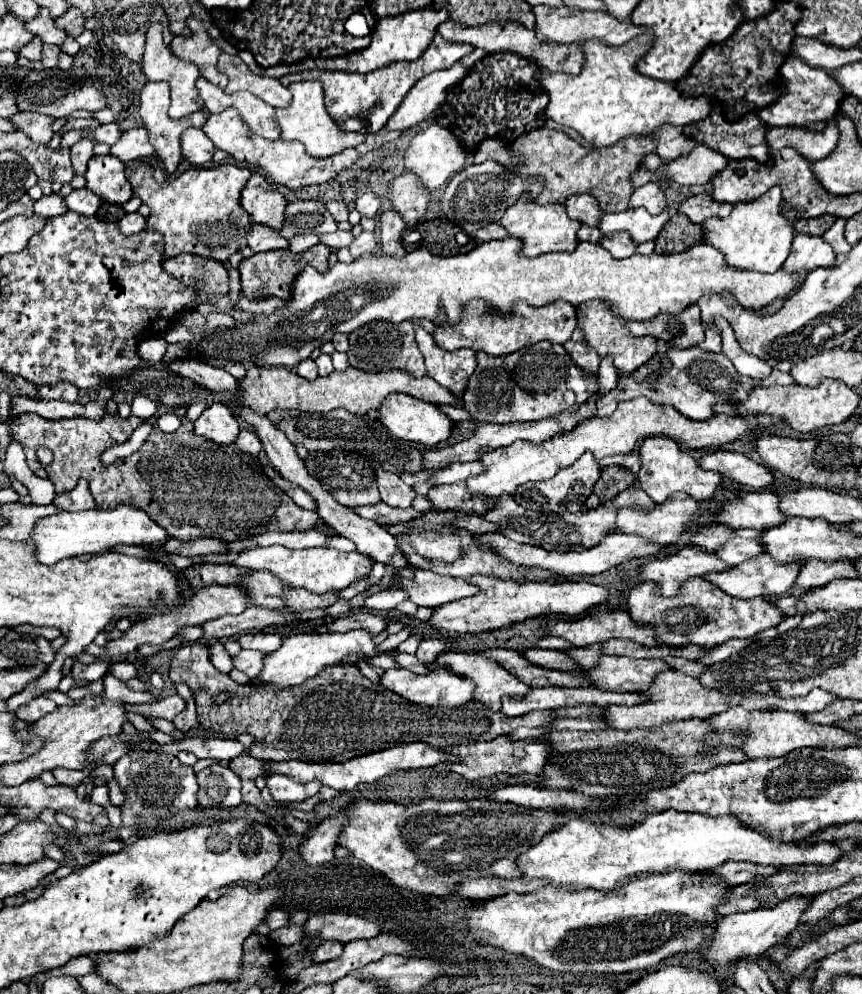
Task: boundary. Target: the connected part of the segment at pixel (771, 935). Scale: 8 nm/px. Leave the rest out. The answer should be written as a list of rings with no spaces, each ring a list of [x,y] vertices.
[[[790,896],[782,902],[778,902],[774,908],[760,908],[744,914],[730,914],[722,918],[722,924],[718,924],[718,936],[714,936],[712,944],[704,952],[704,958],[716,964],[728,964],[738,958],[756,958],[758,954],[764,954],[772,946],[780,944],[794,928],[798,928],[802,914],[810,906],[814,896]]]

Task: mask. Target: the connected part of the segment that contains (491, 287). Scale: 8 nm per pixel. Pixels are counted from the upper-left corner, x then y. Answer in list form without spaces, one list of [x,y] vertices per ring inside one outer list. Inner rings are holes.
[[[504,238],[504,240],[490,240],[490,242],[482,242],[478,244],[472,252],[468,254],[460,254],[460,256],[434,256],[430,254],[426,248],[418,248],[414,252],[408,252],[404,258],[394,258],[394,256],[362,256],[360,260],[354,260],[350,264],[344,262],[336,262],[332,268],[328,268],[326,272],[318,272],[312,266],[306,266],[294,280],[292,290],[290,290],[290,300],[286,300],[286,306],[280,308],[278,312],[272,314],[260,314],[254,316],[250,322],[236,322],[238,332],[242,332],[242,336],[250,336],[250,340],[256,340],[260,348],[268,348],[270,340],[266,340],[266,332],[270,332],[270,324],[282,324],[282,320],[290,320],[290,328],[286,328],[286,336],[282,336],[282,340],[286,340],[286,346],[278,346],[278,354],[282,358],[286,358],[288,368],[292,368],[300,358],[308,358],[312,354],[312,350],[306,350],[304,346],[308,346],[310,342],[310,332],[308,332],[308,324],[304,324],[304,316],[314,310],[314,318],[318,312],[318,338],[314,334],[314,348],[320,348],[324,342],[330,342],[334,334],[344,332],[350,334],[374,320],[388,320],[392,324],[400,324],[404,320],[430,320],[434,324],[440,324],[438,316],[444,308],[446,312],[446,324],[456,326],[462,320],[464,314],[464,306],[472,300],[484,300],[490,308],[494,308],[496,312],[510,312],[514,308],[514,302],[524,300],[530,306],[542,306],[554,300],[566,300],[574,306],[580,306],[588,300],[608,300],[614,306],[614,312],[626,320],[652,320],[658,314],[678,314],[680,310],[684,310],[688,304],[694,304],[700,296],[704,296],[704,292],[730,292],[736,300],[740,300],[740,304],[744,308],[752,308],[752,310],[762,310],[768,304],[772,304],[776,298],[788,296],[798,284],[798,274],[788,274],[786,270],[778,270],[774,274],[758,274],[758,272],[750,272],[750,270],[742,270],[742,268],[730,268],[726,264],[726,258],[720,250],[716,250],[712,244],[694,244],[684,252],[678,254],[634,254],[626,260],[616,260],[610,256],[610,252],[606,252],[606,248],[602,248],[600,244],[592,244],[592,242],[580,242],[576,246],[576,250],[572,254],[564,254],[564,252],[554,252],[554,254],[542,254],[536,258],[526,258],[520,254],[522,250],[522,240],[520,238]]]

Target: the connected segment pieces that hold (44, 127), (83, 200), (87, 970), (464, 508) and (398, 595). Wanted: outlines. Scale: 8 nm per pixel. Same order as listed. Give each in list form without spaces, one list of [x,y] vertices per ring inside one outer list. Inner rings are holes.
[[[18,112],[18,116],[10,118],[18,130],[22,130],[24,134],[28,134],[34,142],[46,144],[52,140],[54,130],[54,118],[52,116],[42,116],[38,112]]]
[[[88,188],[72,190],[64,200],[66,200],[66,204],[68,204],[70,210],[74,210],[78,214],[84,214],[84,216],[94,216],[96,210],[102,204],[102,200],[98,196],[94,196],[94,192],[88,190]]]
[[[82,956],[82,958],[70,960],[66,966],[58,968],[58,970],[48,970],[46,976],[60,976],[60,974],[84,976],[84,974],[92,974],[92,972],[96,972],[96,962],[90,956]]]
[[[466,482],[436,486],[428,492],[428,500],[436,510],[460,510],[460,512],[486,512],[488,498],[486,496],[470,496]]]
[[[390,590],[390,592],[380,592],[380,594],[366,598],[364,606],[372,610],[390,610],[398,606],[402,600],[408,600],[408,594],[404,590]]]

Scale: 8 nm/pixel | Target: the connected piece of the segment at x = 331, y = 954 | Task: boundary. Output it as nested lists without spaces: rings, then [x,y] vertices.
[[[324,940],[316,950],[314,950],[314,962],[328,962],[328,960],[336,960],[340,958],[344,952],[344,944],[342,942],[334,942],[334,940]]]

